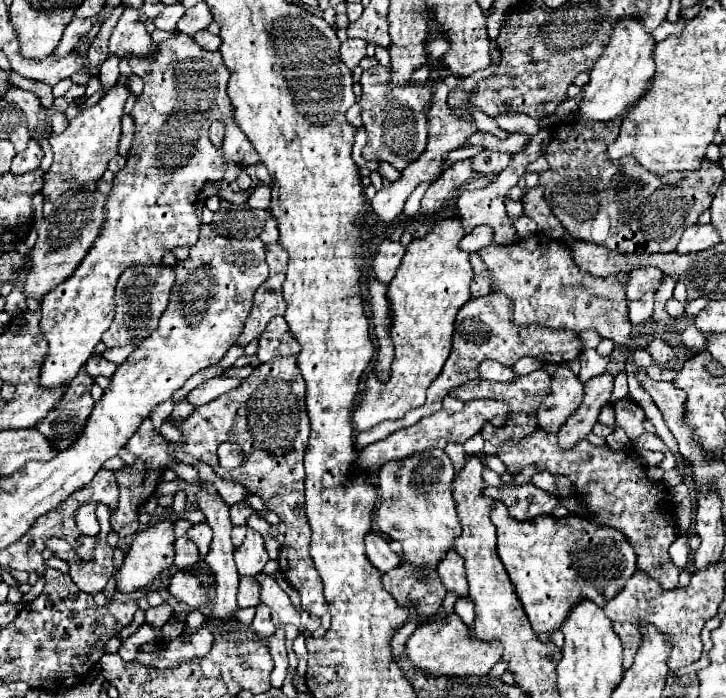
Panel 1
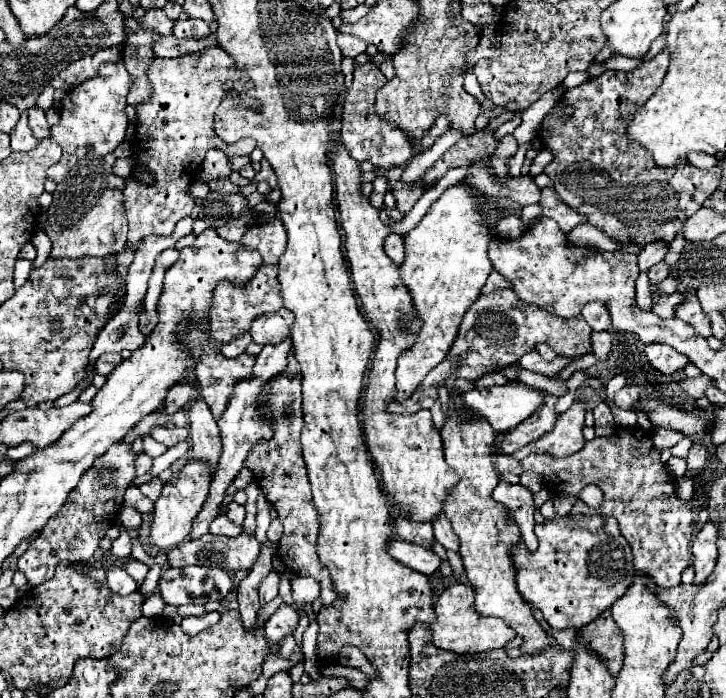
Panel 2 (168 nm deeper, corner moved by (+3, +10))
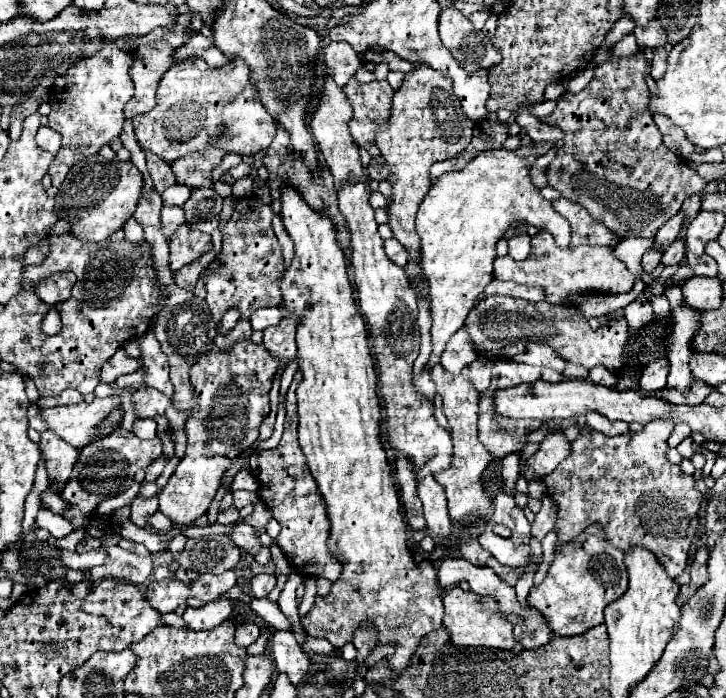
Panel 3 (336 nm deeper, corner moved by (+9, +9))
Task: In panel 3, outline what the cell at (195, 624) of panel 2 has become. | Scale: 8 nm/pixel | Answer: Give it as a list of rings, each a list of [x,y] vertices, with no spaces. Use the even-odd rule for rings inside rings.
[[[220,599],[220,601],[210,601],[200,609],[188,607],[182,615],[184,623],[194,629],[194,631],[204,631],[204,629],[214,629],[218,627],[226,617],[232,615],[234,603],[230,599]]]

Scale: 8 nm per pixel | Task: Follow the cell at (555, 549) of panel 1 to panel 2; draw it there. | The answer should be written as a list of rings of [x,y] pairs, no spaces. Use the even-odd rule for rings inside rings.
[[[554,516],[552,520],[546,520],[546,524],[536,524],[534,532],[540,542],[536,552],[530,552],[524,542],[514,548],[516,582],[524,600],[534,604],[552,628],[584,628],[586,624],[596,620],[600,612],[608,610],[614,600],[620,598],[632,584],[636,574],[632,564],[632,552],[626,538],[620,534],[614,516]]]

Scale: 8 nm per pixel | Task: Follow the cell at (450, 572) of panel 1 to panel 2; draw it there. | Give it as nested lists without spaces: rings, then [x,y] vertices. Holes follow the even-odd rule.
[[[440,512],[440,516],[436,516],[434,524],[434,538],[446,548],[446,550],[454,550],[458,552],[458,540],[456,534],[452,532],[452,524],[448,524],[448,518],[444,516],[444,512]]]

